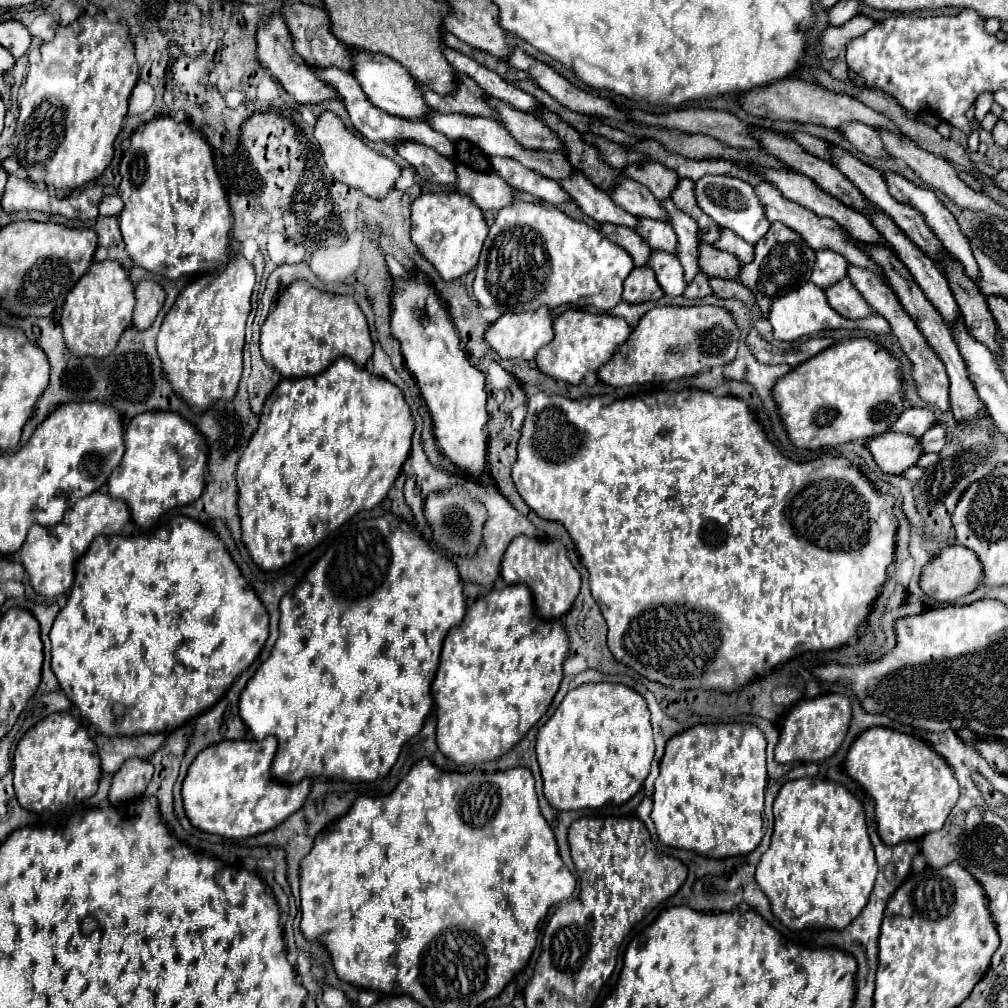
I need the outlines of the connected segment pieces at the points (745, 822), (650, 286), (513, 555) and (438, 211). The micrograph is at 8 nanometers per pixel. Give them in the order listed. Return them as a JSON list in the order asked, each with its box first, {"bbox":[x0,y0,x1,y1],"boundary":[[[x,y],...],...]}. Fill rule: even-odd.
[{"bbox":[652,724,766,858],"boundary":[[[698,724],[668,740],[654,786],[652,820],[662,844],[682,848],[708,858],[730,858],[756,850],[765,830],[762,826],[766,776],[766,740],[752,724]]]},{"bbox":[622,268,664,304],"boundary":[[[634,268],[628,278],[624,280],[624,294],[622,300],[630,304],[642,304],[650,300],[662,298],[664,292],[656,284],[656,276],[648,272],[648,268]]]},{"bbox":[500,536,580,620],"boundary":[[[518,536],[516,540],[512,540],[512,544],[508,546],[508,550],[504,554],[500,576],[504,578],[506,584],[516,584],[516,582],[528,584],[528,588],[532,590],[532,596],[534,596],[536,612],[540,616],[544,616],[546,620],[562,618],[564,612],[568,612],[568,608],[572,606],[572,600],[576,598],[576,594],[580,590],[578,570],[572,566],[564,544],[560,540],[552,540],[552,538]]]},{"bbox":[412,192,488,280],"boundary":[[[458,192],[422,194],[412,204],[412,242],[418,246],[422,256],[438,270],[442,280],[454,280],[474,270],[486,236],[488,226],[484,222],[482,212]],[[436,232],[442,234],[438,242],[432,240]]]}]

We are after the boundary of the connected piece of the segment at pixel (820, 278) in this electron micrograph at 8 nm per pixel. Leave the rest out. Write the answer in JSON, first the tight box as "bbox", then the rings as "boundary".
{"bbox":[810,248,848,288],"boundary":[[[828,248],[816,250],[816,262],[814,262],[814,270],[812,270],[810,280],[816,286],[826,288],[846,276],[846,266],[848,266],[848,262],[838,252],[832,252]]]}

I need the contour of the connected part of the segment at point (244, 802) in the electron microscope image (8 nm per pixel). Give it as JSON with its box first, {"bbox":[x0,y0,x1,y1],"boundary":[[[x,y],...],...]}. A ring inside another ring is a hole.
{"bbox":[182,736,312,838],"boundary":[[[268,736],[260,742],[238,740],[214,744],[202,750],[188,768],[182,784],[182,798],[186,814],[194,828],[224,838],[250,838],[268,832],[296,814],[312,788],[312,778],[300,784],[282,784],[272,778],[272,760],[278,742]]]}

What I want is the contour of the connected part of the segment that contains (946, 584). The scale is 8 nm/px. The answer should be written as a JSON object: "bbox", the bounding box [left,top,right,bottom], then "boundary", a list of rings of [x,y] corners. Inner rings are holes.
{"bbox":[920,544,984,604],"boundary":[[[954,544],[946,550],[942,550],[940,554],[936,554],[934,560],[922,570],[920,588],[930,598],[944,602],[944,604],[952,604],[956,598],[974,592],[982,584],[982,580],[984,580],[984,568],[982,568],[980,560],[976,558],[976,554],[960,544]]]}

